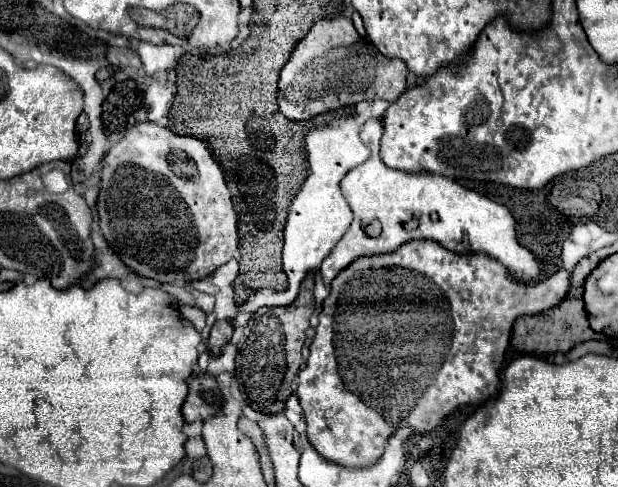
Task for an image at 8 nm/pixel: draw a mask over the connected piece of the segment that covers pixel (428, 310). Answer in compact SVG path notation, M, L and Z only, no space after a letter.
M411 240L411 242L403 244L401 250L395 250L391 254L367 256L367 258L355 260L349 268L345 268L333 280L331 292L329 292L327 300L323 302L323 310L319 314L317 334L315 334L311 346L309 346L307 366L305 366L305 370L299 372L299 380L297 380L299 384L297 384L295 394L299 396L299 404L303 408L309 442L325 460L329 460L333 464L341 464L345 468L365 468L365 466L373 466L381 458L389 436L397 428L411 426L415 432L429 432L435 426L439 426L441 420L451 410L455 410L457 406L481 404L487 398L495 396L495 392L499 388L499 374L501 374L501 368L503 368L505 350L507 350L507 344L509 344L511 326L513 326L515 318L523 316L523 314L537 314L537 312L549 310L551 306L557 306L569 292L569 274L571 274L569 270L559 270L557 274L549 276L545 282L525 286L525 284L513 282L507 276L505 266L501 266L501 262L497 262L495 258L489 258L487 254L465 254L465 256L461 256L461 254L455 254L455 252L441 248L433 240Z

